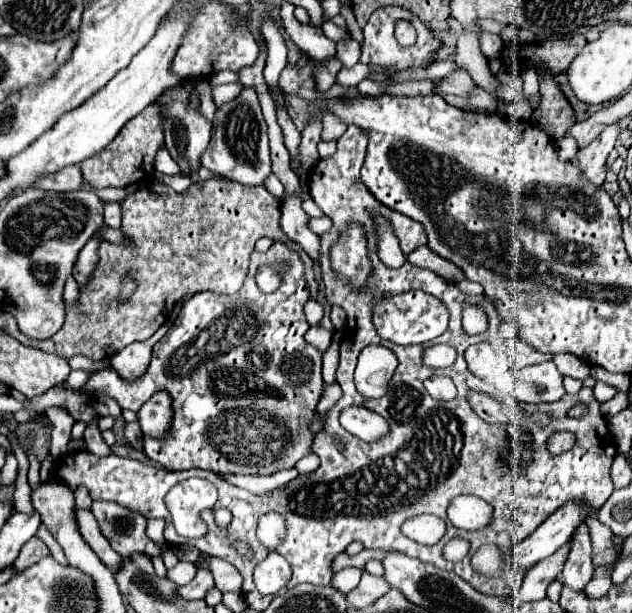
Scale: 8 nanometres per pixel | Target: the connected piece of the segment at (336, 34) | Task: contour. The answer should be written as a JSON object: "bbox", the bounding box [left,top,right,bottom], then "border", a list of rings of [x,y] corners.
{"bbox":[322,21,352,41],"border":[[[326,21],[324,25],[322,25],[322,31],[324,31],[324,35],[328,37],[328,39],[332,39],[332,41],[348,41],[348,39],[352,39],[352,35],[350,35],[350,31],[348,29],[344,29],[344,27],[338,27],[338,25],[334,25],[334,23],[330,23],[330,21]]]}

